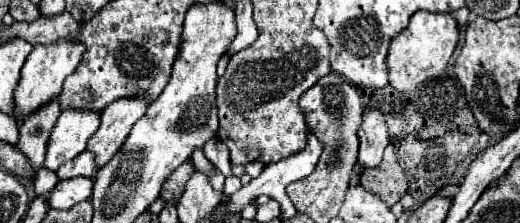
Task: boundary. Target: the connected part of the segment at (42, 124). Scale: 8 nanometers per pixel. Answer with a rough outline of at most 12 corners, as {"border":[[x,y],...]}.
{"border":[[49,102],[19,128],[17,146],[35,174],[43,168],[47,134],[59,118]]}

